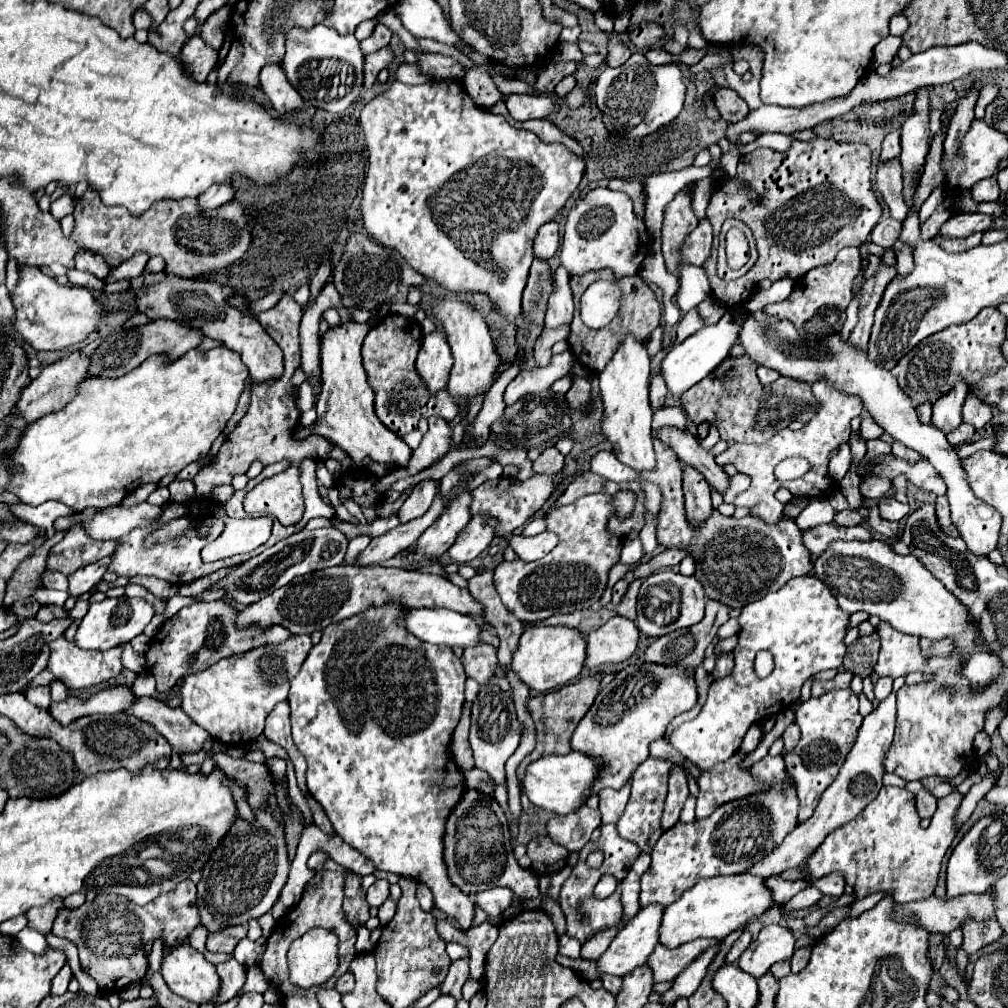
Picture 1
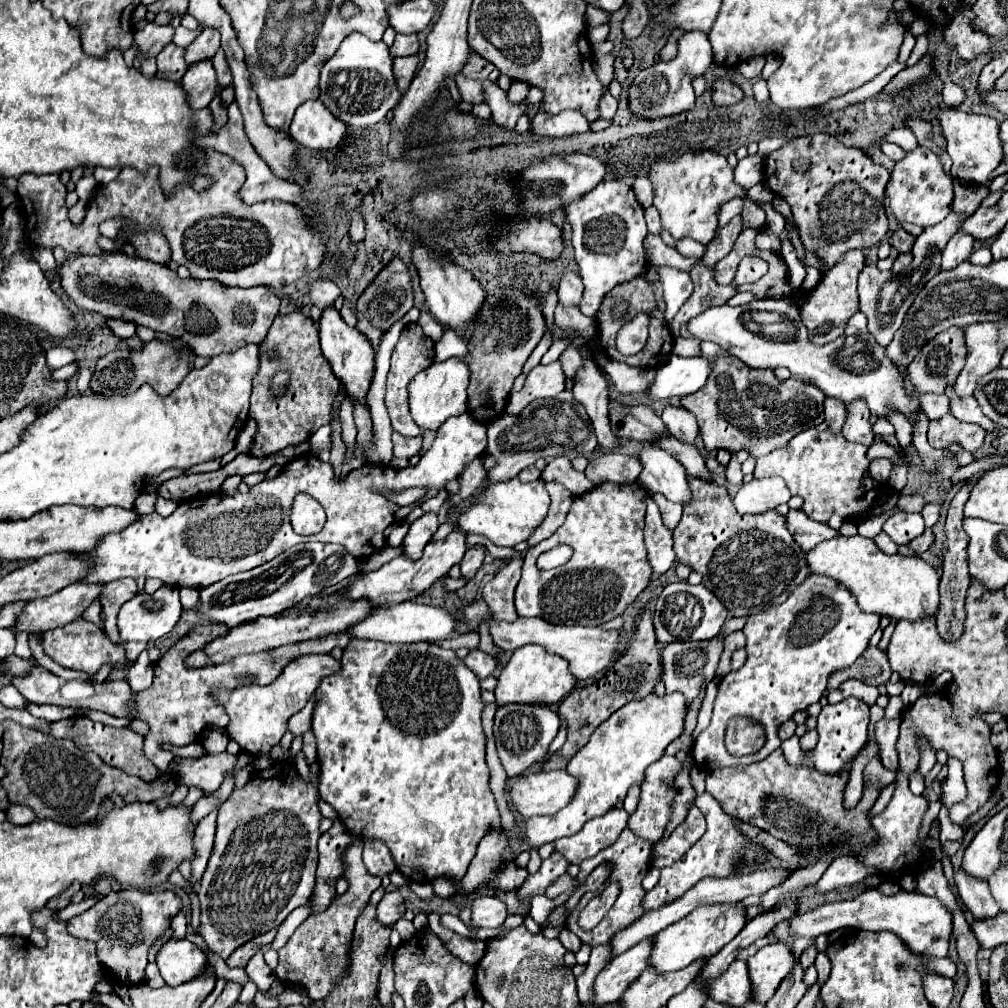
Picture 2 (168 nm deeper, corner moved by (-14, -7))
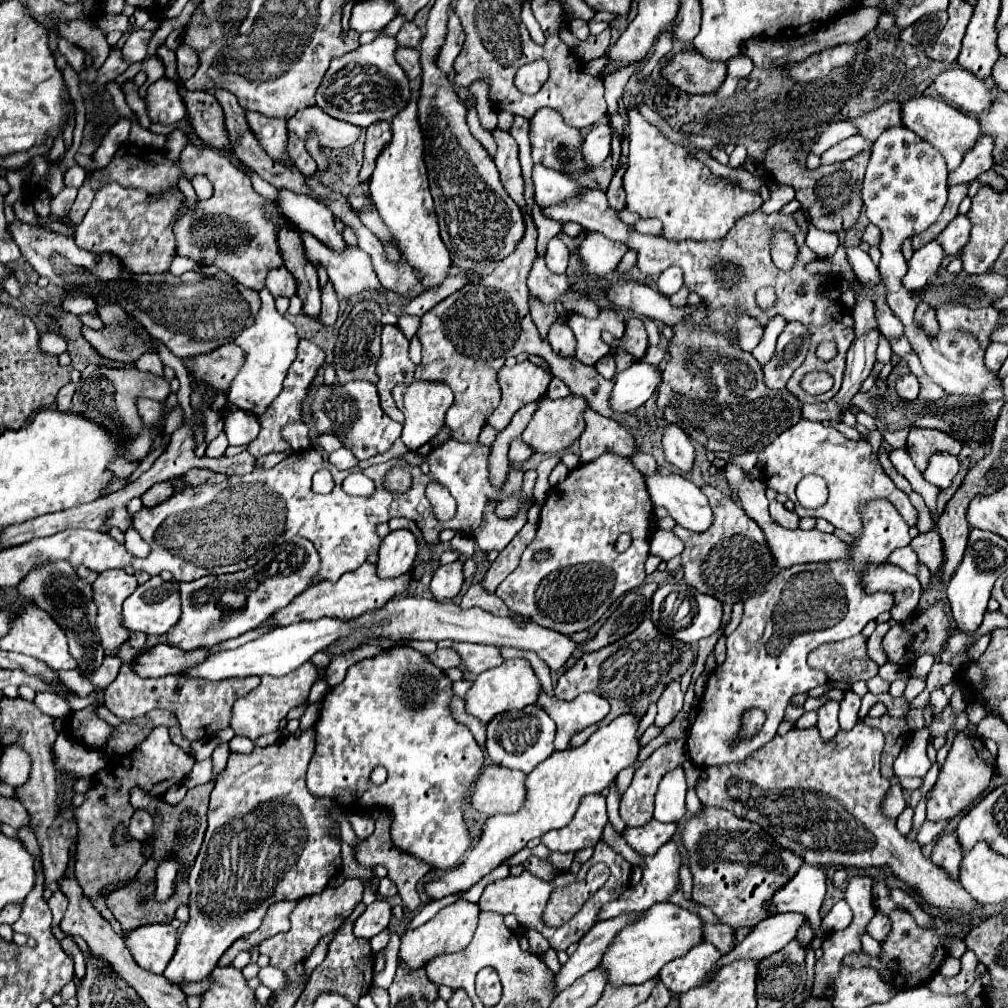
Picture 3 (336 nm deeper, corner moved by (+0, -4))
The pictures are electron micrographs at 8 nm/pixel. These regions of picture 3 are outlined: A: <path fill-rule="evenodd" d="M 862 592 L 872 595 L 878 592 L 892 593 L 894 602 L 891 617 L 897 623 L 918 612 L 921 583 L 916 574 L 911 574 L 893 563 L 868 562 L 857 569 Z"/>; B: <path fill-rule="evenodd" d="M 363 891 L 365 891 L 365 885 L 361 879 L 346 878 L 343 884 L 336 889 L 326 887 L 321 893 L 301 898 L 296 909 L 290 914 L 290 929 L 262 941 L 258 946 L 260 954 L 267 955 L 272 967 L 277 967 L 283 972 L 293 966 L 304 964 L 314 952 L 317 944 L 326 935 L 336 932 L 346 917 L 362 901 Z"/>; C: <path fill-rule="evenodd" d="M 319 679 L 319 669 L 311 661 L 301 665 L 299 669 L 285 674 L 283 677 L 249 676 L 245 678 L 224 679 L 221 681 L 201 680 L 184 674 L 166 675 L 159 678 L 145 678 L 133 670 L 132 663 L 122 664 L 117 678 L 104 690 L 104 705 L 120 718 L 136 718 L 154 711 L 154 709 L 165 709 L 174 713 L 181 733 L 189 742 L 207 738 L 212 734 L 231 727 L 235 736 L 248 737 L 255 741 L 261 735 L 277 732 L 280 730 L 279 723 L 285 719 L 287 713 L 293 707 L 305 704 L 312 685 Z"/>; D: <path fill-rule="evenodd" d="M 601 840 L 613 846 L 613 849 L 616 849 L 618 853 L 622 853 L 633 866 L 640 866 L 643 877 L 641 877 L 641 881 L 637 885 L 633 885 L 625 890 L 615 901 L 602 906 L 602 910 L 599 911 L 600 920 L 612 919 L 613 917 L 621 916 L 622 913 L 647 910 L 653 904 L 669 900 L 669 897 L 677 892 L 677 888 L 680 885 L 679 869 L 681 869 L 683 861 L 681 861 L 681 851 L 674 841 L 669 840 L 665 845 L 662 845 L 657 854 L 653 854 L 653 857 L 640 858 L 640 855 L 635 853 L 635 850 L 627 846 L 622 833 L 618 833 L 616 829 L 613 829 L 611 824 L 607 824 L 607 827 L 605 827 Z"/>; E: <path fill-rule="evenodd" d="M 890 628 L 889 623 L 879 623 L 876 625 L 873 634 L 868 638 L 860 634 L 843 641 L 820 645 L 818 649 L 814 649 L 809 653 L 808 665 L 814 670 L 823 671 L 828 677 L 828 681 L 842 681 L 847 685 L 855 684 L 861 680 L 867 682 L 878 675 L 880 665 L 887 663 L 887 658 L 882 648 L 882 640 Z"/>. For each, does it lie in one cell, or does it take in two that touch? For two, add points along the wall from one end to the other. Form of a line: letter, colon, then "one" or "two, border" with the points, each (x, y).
A: one
B: one
C: two, border (261, 678), (255, 688), (241, 696), (231, 706), (230, 726)
D: one
E: two, border (866, 638), (866, 652), (879, 665)

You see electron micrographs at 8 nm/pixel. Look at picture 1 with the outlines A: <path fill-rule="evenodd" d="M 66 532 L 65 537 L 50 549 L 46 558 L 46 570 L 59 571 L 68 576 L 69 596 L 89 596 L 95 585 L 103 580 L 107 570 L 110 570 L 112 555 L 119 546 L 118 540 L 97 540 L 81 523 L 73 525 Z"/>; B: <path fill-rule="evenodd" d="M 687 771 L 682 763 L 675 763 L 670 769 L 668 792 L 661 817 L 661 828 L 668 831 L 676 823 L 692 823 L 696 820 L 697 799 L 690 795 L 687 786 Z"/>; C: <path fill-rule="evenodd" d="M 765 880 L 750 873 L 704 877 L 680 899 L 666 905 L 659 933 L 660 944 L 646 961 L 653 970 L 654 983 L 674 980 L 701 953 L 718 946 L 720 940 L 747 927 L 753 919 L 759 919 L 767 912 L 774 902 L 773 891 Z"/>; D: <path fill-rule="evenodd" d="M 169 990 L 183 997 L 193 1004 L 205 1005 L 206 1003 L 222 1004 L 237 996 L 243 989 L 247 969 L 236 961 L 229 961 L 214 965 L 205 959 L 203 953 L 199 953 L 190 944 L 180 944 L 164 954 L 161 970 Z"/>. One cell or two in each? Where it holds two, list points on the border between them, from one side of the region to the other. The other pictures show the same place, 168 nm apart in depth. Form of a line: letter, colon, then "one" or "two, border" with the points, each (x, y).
A: two, border (111, 556), (103, 556), (67, 575)
B: two, border (689, 794), (678, 814), (680, 821)
C: two, border (719, 940), (712, 937), (700, 937), (673, 947), (660, 944)
D: two, border (216, 965), (215, 969), (221, 982), (219, 994), (215, 998), (216, 1003)

